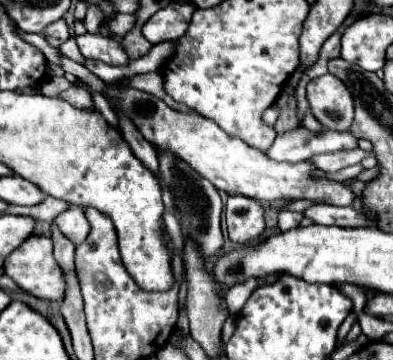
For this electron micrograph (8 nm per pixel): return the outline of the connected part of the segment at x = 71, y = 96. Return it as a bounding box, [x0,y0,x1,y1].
[59,86,95,110]

